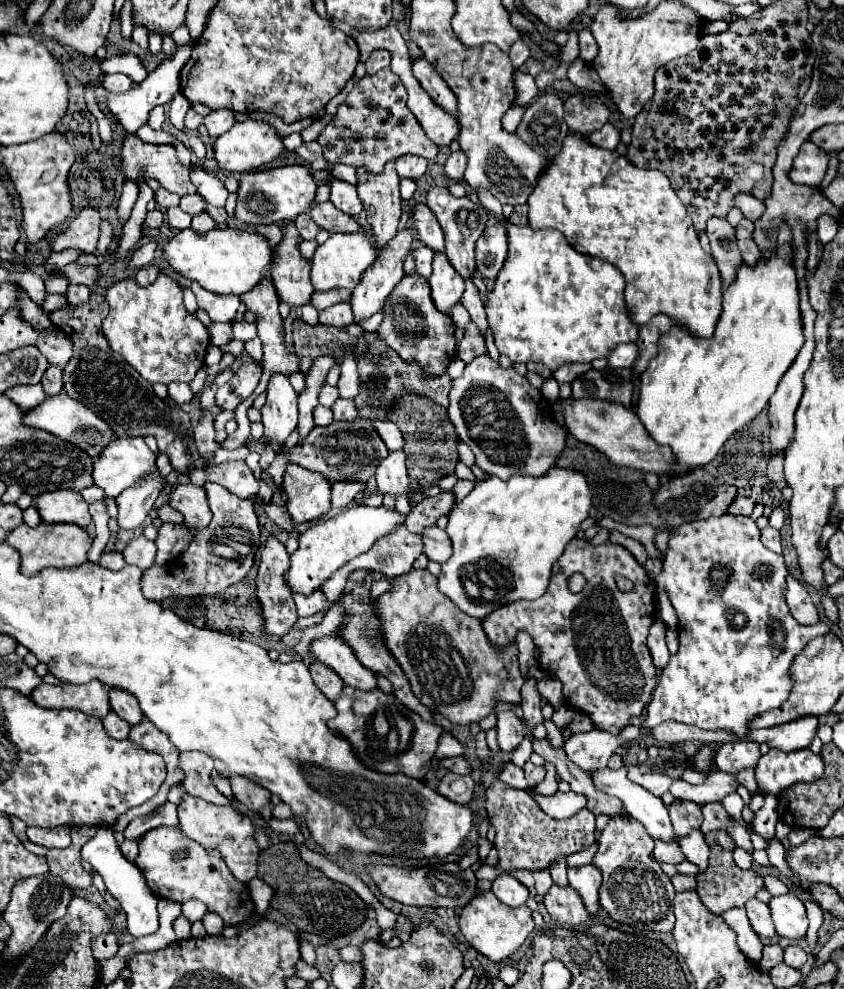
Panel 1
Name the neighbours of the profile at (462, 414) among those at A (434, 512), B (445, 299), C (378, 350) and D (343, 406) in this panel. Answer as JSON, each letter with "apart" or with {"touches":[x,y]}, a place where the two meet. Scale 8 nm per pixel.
{"A":"apart","B":"apart","C":{"touches":[449,392]},"D":"apart"}

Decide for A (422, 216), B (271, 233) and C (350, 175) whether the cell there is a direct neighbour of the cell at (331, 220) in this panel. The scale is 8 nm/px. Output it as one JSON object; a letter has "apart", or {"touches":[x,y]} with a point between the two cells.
{"A":"apart","B":"apart","C":"apart"}

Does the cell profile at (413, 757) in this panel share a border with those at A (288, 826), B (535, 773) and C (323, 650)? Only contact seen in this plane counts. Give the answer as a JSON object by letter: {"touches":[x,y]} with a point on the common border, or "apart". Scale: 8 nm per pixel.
{"A":"apart","B":"apart","C":{"touches":[360,688]}}

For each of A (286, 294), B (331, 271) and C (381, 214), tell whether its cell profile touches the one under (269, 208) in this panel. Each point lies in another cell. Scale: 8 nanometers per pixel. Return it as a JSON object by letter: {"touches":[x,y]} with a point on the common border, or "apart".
{"A":{"touches":[286,220]},"B":"apart","C":"apart"}

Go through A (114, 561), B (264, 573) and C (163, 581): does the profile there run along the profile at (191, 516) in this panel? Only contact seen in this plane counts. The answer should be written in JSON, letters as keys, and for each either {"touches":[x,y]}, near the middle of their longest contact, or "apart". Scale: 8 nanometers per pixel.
{"A":"apart","B":"apart","C":{"touches":[210,510]}}

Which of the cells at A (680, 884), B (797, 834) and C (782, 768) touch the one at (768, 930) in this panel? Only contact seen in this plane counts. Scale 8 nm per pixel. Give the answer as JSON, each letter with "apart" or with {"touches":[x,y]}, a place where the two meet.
{"A":"apart","B":"apart","C":"apart"}

